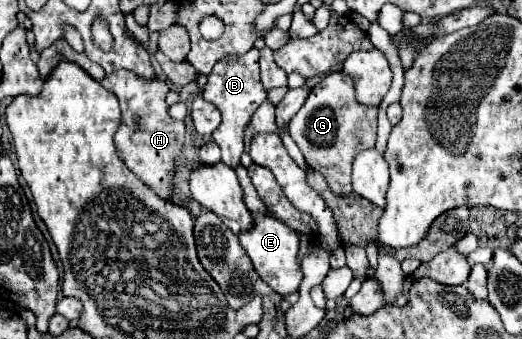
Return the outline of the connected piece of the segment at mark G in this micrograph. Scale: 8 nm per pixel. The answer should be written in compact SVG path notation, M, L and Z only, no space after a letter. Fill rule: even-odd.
M333 71L311 89L305 105L289 121L289 135L299 145L307 165L325 177L333 193L351 193L351 165L355 155L375 147L377 111L377 107L367 107L355 99L355 85L347 73Z

